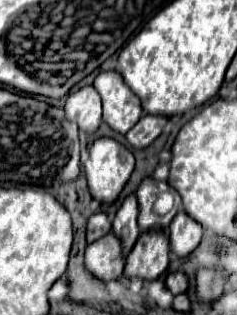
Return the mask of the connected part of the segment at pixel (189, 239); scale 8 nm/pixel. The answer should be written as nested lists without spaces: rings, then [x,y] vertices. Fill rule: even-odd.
[[[178,212],[168,230],[170,230],[170,250],[178,258],[186,258],[188,254],[192,254],[202,240],[200,224],[196,224],[184,212]]]

